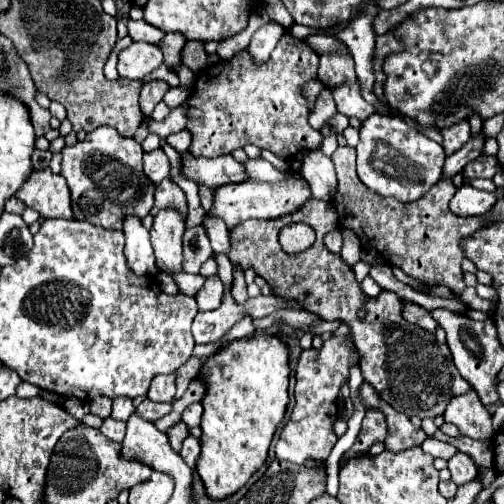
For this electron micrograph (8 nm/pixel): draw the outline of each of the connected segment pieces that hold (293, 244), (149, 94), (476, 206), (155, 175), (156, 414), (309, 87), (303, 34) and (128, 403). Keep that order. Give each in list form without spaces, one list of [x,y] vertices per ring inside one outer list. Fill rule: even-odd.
[[[290,224],[290,232],[280,232],[280,246],[288,254],[304,252],[314,244],[314,230],[308,224]]]
[[[154,80],[154,82],[148,82],[142,86],[142,92],[140,92],[140,110],[144,116],[150,116],[154,106],[162,100],[162,96],[168,92],[168,84],[162,82],[162,80]]]
[[[464,184],[462,188],[456,190],[454,198],[450,200],[450,210],[456,216],[482,216],[494,206],[496,200],[498,200],[496,194]]]
[[[154,150],[150,154],[144,154],[144,174],[152,184],[162,182],[170,174],[170,162],[164,154],[164,150]]]
[[[144,398],[144,402],[140,406],[136,406],[136,414],[144,416],[146,420],[156,422],[158,418],[166,416],[170,412],[170,408],[172,408],[172,404],[160,404],[160,402],[152,402],[152,400]]]
[[[312,80],[312,82],[306,82],[306,84],[304,84],[304,88],[302,88],[302,96],[306,98],[310,110],[313,109],[314,102],[316,102],[316,98],[318,98],[318,94],[320,94],[322,89],[323,84],[320,80]]]
[[[296,23],[294,26],[286,29],[286,32],[291,36],[294,36],[294,38],[298,38],[299,40],[304,40],[309,36],[319,34],[318,31],[316,31],[314,28],[299,25]]]
[[[118,396],[114,398],[114,404],[112,404],[112,416],[116,420],[128,420],[128,416],[134,412],[134,404],[130,398],[126,396]]]

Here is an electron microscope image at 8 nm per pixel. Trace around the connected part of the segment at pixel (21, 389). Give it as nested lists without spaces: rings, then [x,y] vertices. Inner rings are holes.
[[[22,382],[16,390],[16,396],[19,398],[32,398],[37,396],[40,392],[42,392],[42,389],[34,386],[33,384],[30,384],[29,382]]]

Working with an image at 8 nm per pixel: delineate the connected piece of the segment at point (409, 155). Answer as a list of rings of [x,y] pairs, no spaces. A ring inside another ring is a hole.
[[[376,114],[364,120],[356,152],[360,180],[380,196],[392,196],[400,202],[418,200],[424,192],[428,192],[428,188],[440,180],[446,158],[438,142],[430,140],[394,114]]]

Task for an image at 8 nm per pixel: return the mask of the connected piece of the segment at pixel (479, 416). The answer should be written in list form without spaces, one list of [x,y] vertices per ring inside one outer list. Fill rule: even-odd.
[[[472,390],[450,400],[444,412],[444,420],[454,424],[464,436],[470,436],[472,440],[490,440],[494,436],[492,418]]]

